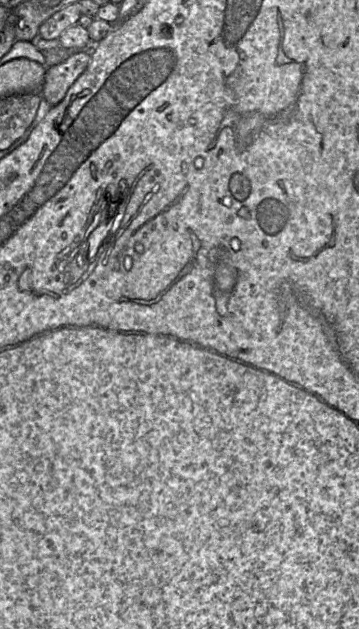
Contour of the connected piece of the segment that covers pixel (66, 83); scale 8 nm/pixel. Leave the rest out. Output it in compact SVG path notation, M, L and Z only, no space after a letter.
M80 50L65 61L46 67L41 97L51 106L60 103L69 88L86 70L92 57L92 51Z

